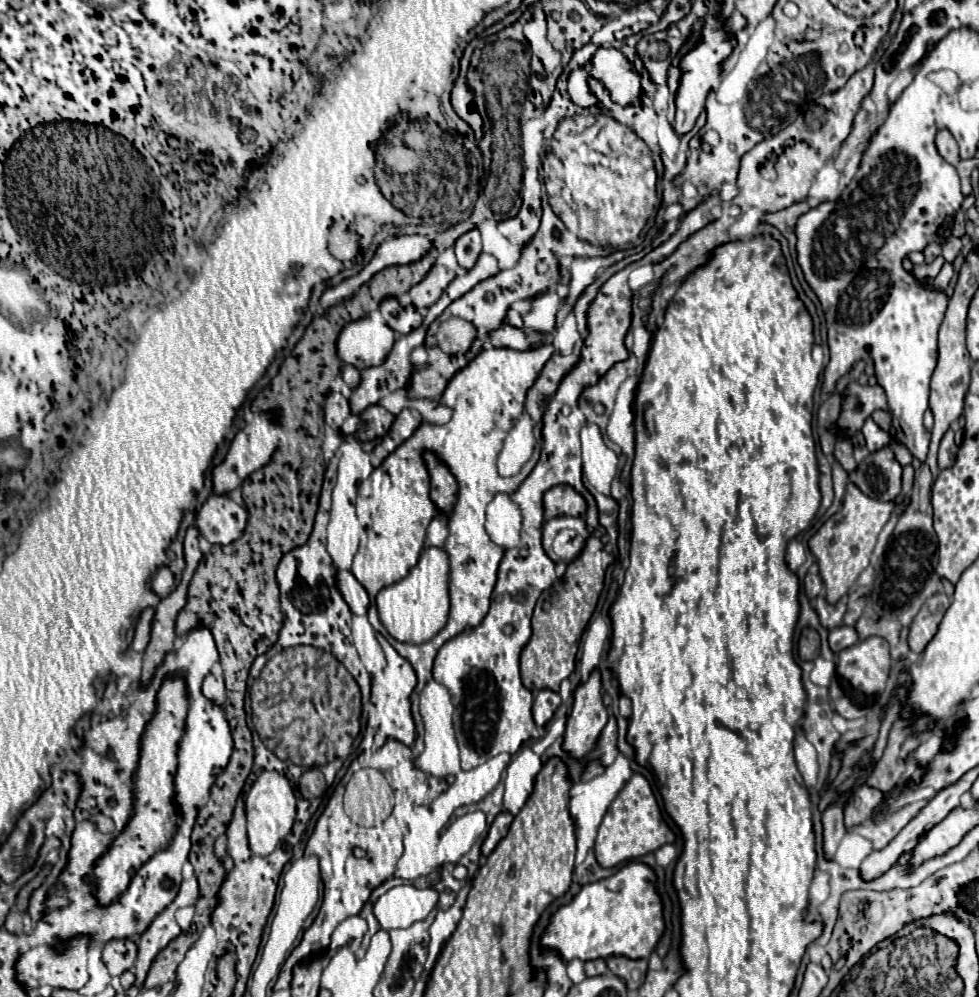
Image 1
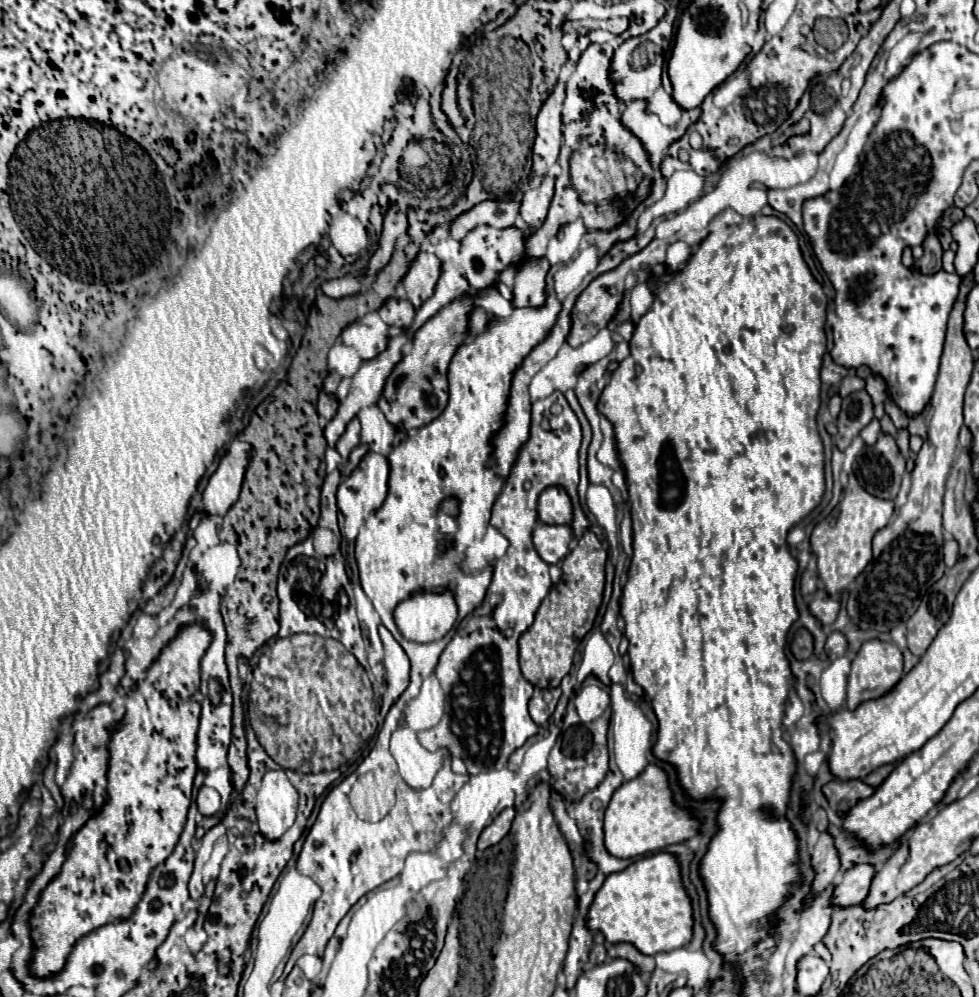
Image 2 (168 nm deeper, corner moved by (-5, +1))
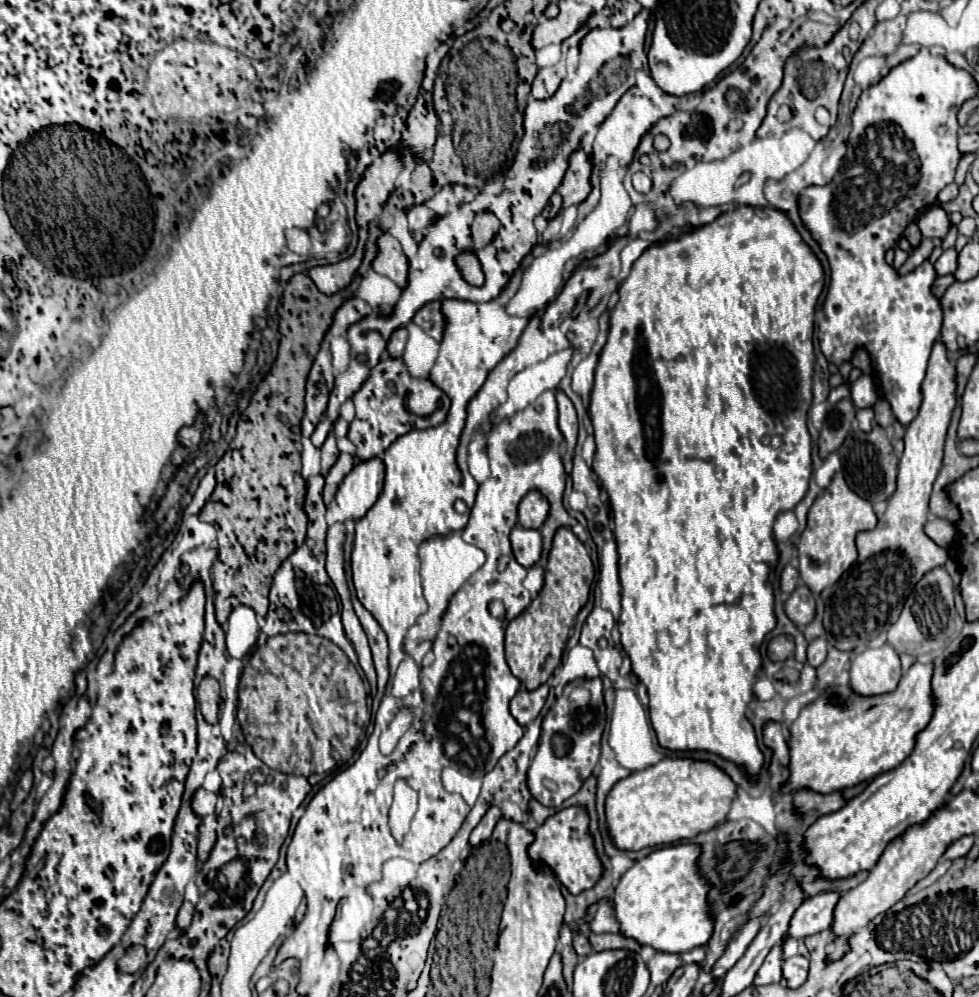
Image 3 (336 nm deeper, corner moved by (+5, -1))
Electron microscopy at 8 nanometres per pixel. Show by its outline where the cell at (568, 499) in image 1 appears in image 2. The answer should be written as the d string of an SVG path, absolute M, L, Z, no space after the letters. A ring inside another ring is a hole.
M560 486L546 488L538 498L538 518L546 524L572 524L574 510L568 492Z

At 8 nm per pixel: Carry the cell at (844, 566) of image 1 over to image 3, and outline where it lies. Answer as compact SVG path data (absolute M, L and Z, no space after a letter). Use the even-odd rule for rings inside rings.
M836 472L830 486L814 500L808 512L808 524L800 534L796 544L798 550L798 572L804 584L814 594L820 594L824 588L832 586L858 558L854 536L862 530L872 530L876 526L876 514L864 498L854 494L846 482L842 472Z

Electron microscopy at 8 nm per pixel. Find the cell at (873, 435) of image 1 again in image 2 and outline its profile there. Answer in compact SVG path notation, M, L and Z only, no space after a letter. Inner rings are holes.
M872 374L866 378L866 392L872 394L872 400L874 400L874 416L880 420L884 416L884 410L882 410L882 402L886 398L886 384L880 376Z

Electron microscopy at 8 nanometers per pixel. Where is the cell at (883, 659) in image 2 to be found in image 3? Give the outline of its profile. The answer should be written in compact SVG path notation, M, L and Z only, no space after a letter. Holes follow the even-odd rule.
M890 644L868 648L850 666L850 686L862 696L876 696L894 692L902 676L900 658Z

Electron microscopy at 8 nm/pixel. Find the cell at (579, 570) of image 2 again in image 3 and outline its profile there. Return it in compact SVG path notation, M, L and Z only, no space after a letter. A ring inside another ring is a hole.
M558 528L552 540L552 550L548 552L544 588L520 616L510 620L506 628L506 662L512 674L528 690L536 690L544 684L560 664L574 618L588 600L594 570L584 544L574 536L574 532L570 528Z

